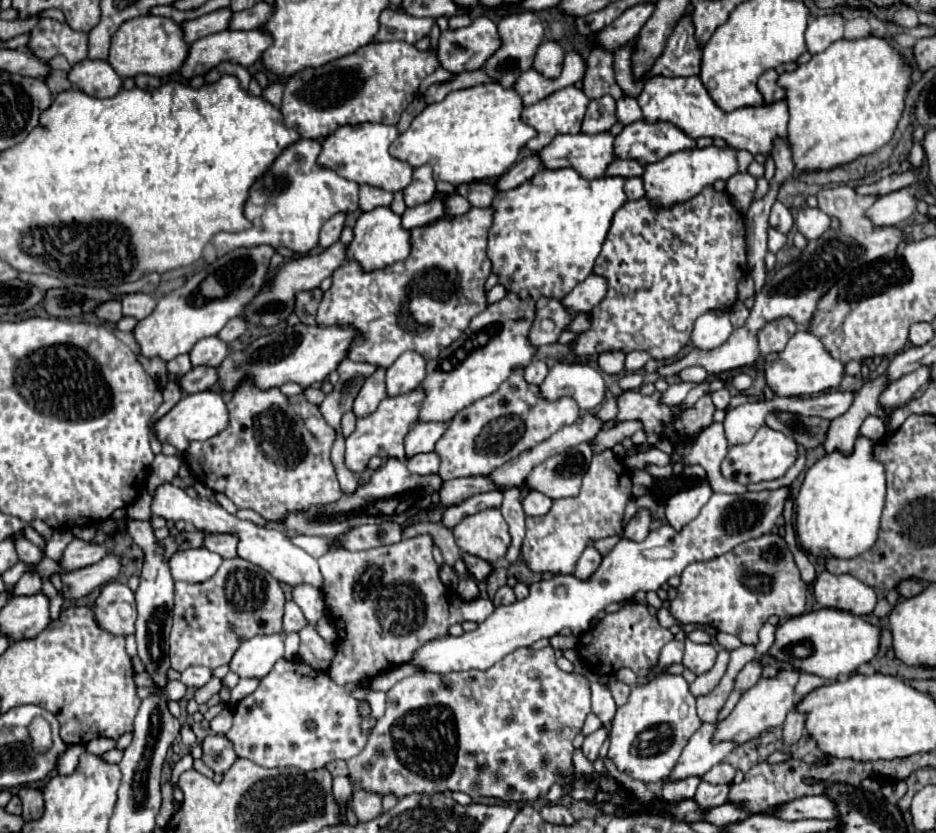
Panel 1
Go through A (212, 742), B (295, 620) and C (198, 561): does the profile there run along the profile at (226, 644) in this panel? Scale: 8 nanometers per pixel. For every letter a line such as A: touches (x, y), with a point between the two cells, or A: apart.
A: apart
B: touches (282, 617)
C: touches (201, 581)

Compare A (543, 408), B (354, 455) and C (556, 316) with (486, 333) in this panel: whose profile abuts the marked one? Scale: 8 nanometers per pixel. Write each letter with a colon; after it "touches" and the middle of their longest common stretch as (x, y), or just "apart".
A: touches (486, 395)
B: touches (421, 403)
C: touches (531, 327)

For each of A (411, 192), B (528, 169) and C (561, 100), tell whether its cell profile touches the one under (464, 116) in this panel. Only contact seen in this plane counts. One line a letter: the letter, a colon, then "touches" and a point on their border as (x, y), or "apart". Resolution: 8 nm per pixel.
A: touches (429, 168)
B: touches (507, 171)
C: touches (527, 125)

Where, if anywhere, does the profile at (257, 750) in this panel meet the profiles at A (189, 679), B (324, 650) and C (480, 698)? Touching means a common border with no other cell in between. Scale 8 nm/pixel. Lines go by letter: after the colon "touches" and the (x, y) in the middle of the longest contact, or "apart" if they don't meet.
A: apart
B: touches (310, 664)
C: touches (362, 748)

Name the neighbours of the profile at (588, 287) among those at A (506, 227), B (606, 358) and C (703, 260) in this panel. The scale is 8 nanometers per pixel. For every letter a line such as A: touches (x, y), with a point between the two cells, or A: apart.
A: touches (576, 285)
B: apart
C: touches (605, 293)

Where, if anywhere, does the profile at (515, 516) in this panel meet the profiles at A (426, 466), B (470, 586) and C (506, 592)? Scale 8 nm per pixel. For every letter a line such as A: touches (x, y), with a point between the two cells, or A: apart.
A: apart
B: apart
C: apart

